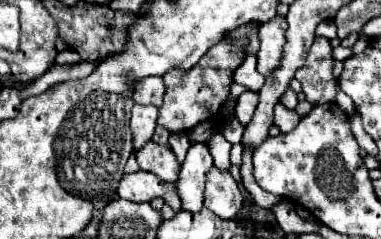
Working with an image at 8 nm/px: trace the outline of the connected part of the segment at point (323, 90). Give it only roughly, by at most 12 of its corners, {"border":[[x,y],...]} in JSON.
{"border":[[316,38],[296,72],[310,104],[336,102],[332,46]]}

